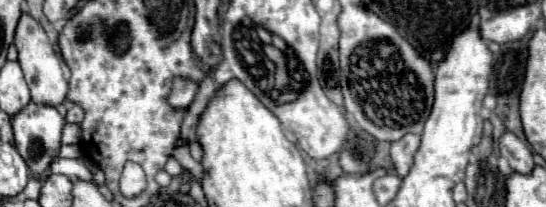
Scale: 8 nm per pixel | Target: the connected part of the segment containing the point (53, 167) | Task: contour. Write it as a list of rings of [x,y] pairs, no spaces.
[[[56,158],[50,164],[50,171],[53,174],[64,174],[72,178],[72,180],[84,179],[84,181],[93,183],[92,173],[86,168],[82,159]]]

